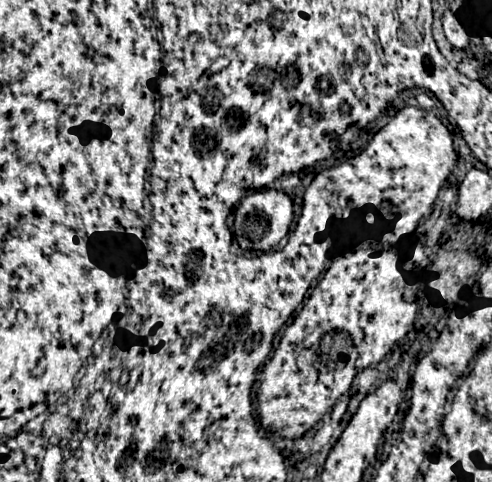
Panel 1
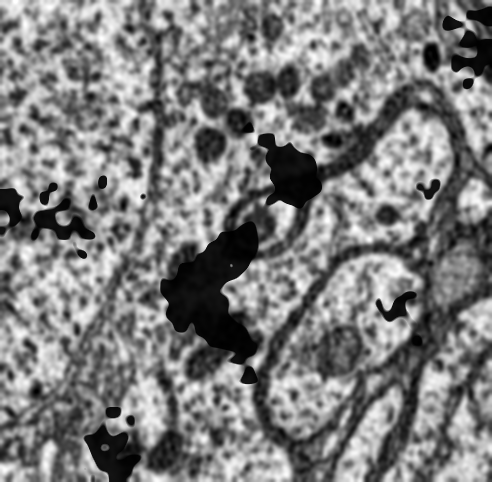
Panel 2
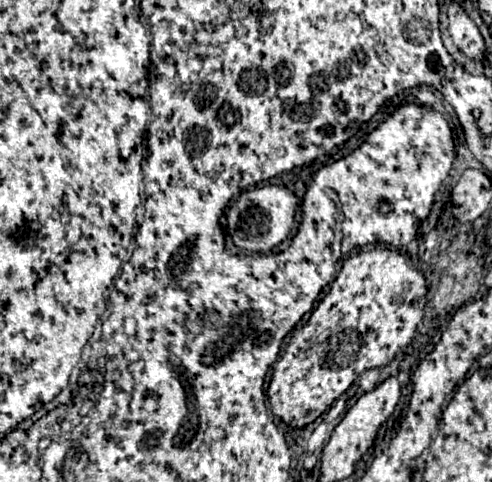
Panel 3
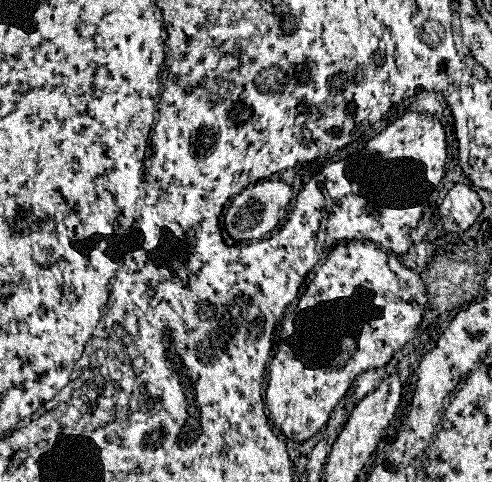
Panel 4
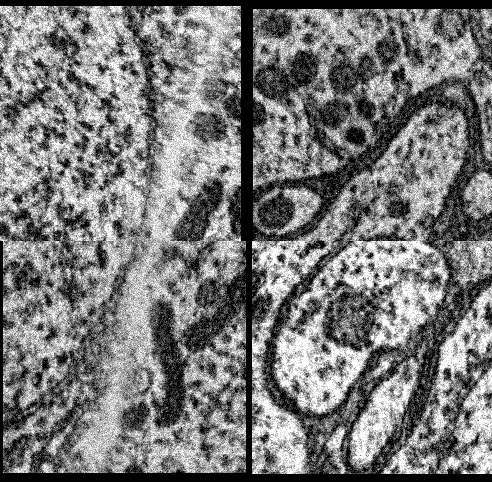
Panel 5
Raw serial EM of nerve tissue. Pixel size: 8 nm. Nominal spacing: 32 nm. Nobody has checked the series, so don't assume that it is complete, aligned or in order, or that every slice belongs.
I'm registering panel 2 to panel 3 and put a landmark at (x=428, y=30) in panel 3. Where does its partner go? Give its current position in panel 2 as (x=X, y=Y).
(x=427, y=23)

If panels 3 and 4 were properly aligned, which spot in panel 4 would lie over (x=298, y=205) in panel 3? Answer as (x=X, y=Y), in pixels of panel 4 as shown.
(x=291, y=198)

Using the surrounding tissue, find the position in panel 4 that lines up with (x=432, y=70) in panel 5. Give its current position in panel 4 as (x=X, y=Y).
(x=415, y=78)

